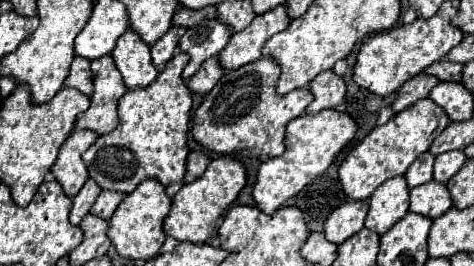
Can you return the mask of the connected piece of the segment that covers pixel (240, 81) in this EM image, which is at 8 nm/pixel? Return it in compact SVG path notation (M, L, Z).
M260 57L236 71L226 71L194 113L194 139L208 151L216 151L220 155L276 157L284 153L286 123L306 113L306 107L312 103L312 91L304 87L290 91L288 95L278 95L276 77L280 77L280 65L276 65L272 57Z

